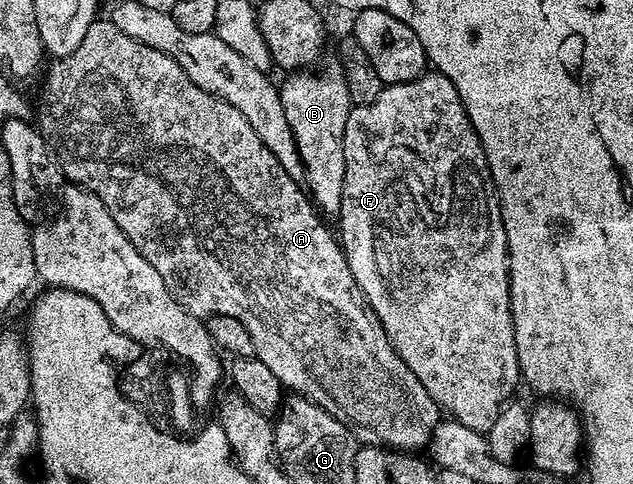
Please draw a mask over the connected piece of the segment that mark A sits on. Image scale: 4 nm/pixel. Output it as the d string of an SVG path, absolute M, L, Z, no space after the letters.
M108 17L97 18L87 29L78 47L69 56L57 58L52 64L48 80L44 83L44 116L38 122L44 144L52 152L68 182L77 183L79 187L94 193L94 197L98 197L98 201L110 209L110 217L114 217L118 229L122 229L130 245L134 245L134 249L138 249L138 253L142 253L142 257L154 265L158 277L166 281L166 289L170 289L181 307L202 320L207 320L209 315L238 317L238 321L246 325L246 333L250 333L250 341L254 341L255 356L262 361L262 365L267 365L285 388L303 395L311 403L317 403L326 409L326 413L345 423L361 444L395 449L401 453L416 453L419 447L427 448L432 431L442 419L440 408L430 393L426 393L422 381L418 381L402 357L398 357L382 325L376 320L376 314L364 302L364 295L354 281L354 273L350 273L348 259L337 236L328 232L321 212L314 206L305 188L292 179L286 169L282 169L278 157L274 157L258 133L250 129L250 121L246 121L246 117L242 117L234 105L206 93L206 89L198 89L198 85L186 77L182 65L178 65L176 59L166 57L166 53L158 49L150 49L150 45L142 45L142 41L134 41L134 37L126 37L126 33L114 26Z

